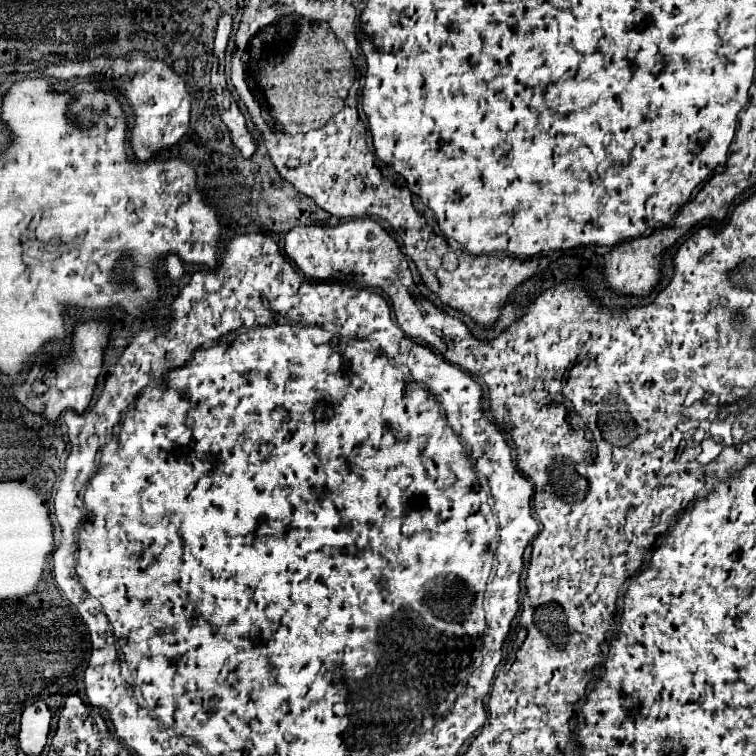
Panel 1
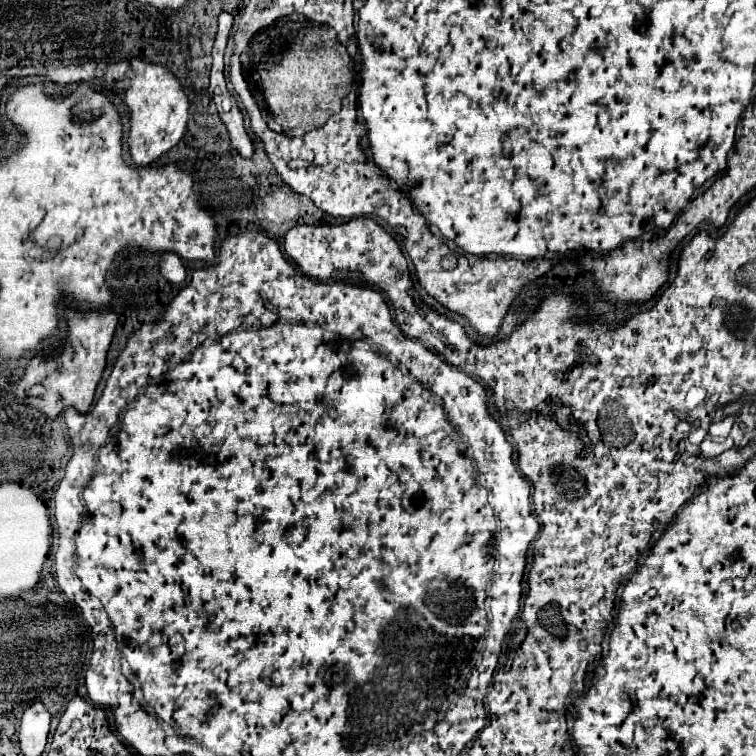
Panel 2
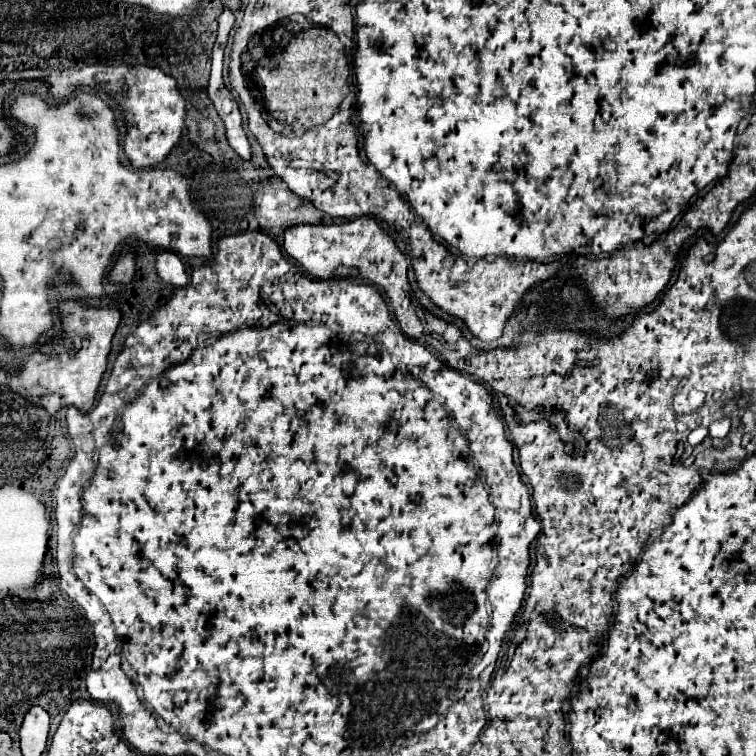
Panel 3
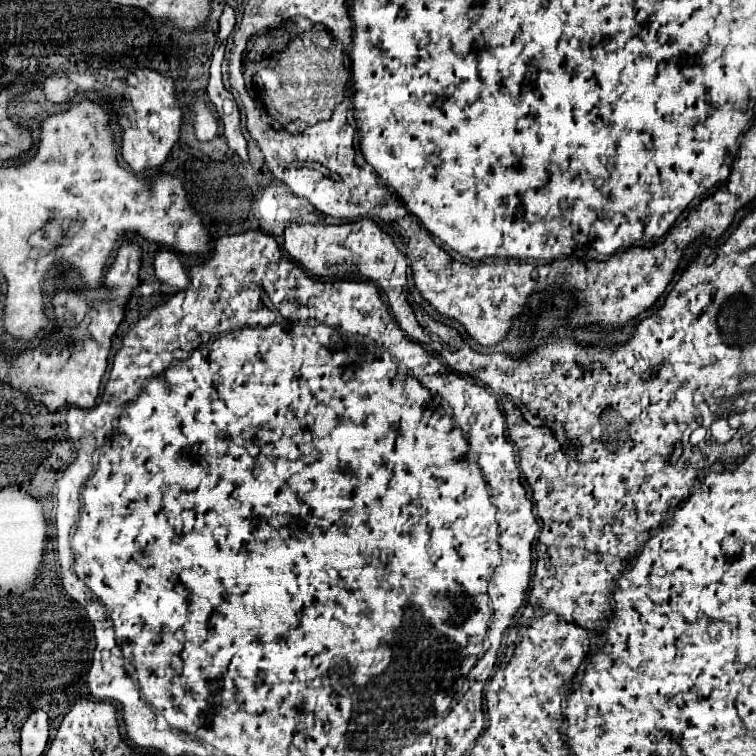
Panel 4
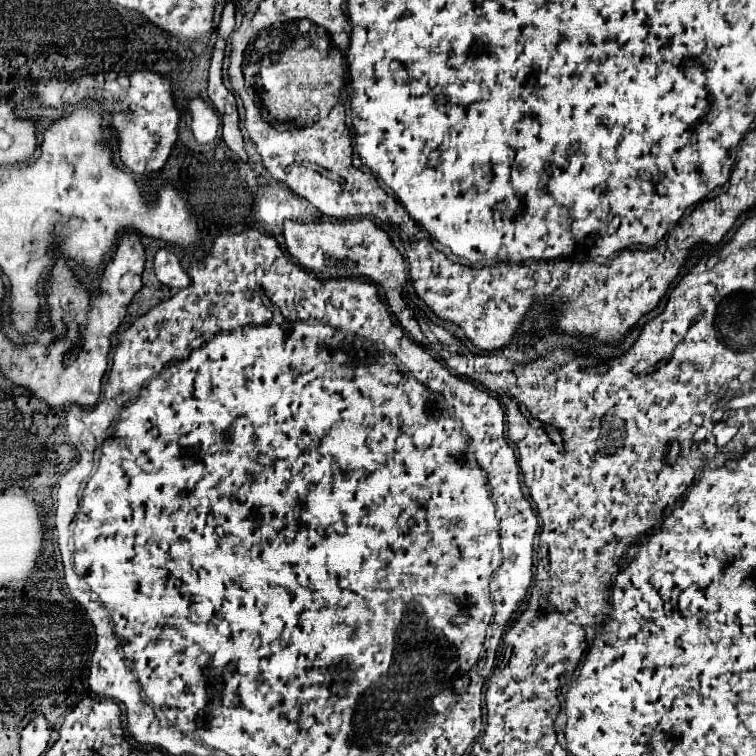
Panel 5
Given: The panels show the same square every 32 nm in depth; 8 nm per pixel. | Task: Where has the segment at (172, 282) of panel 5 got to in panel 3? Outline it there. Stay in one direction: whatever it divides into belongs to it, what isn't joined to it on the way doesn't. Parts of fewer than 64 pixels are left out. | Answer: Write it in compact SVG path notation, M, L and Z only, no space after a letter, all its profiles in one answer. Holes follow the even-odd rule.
M160 252L156 258L156 274L172 286L186 286L188 284L188 276L184 272L184 266L180 262L180 258L174 252Z

